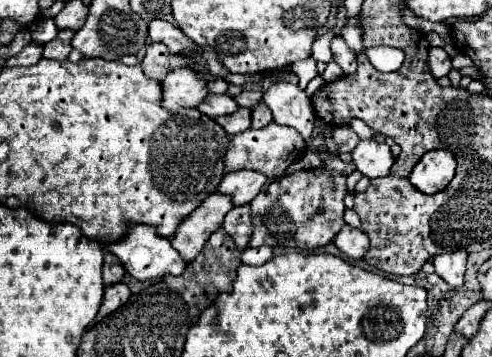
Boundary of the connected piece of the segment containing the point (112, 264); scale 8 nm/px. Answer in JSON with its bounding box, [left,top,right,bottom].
[103,252,125,286]

